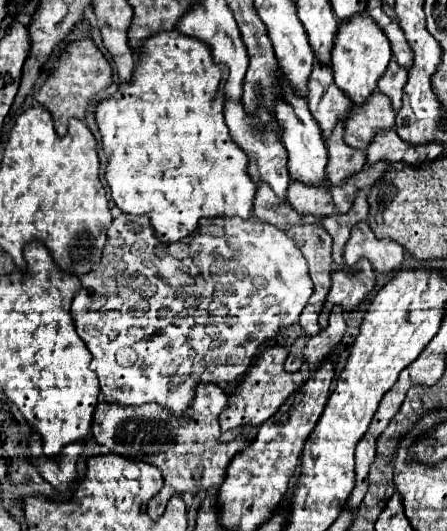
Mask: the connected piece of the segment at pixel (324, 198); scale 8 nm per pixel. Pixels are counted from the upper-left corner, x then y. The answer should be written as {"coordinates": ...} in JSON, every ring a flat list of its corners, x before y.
{"coordinates":[[291,181,289,189,287,189,287,201,301,215,327,217,327,215,337,213,335,205,333,205,333,199,331,199,331,193,323,185,321,187,311,187,311,185]]}

